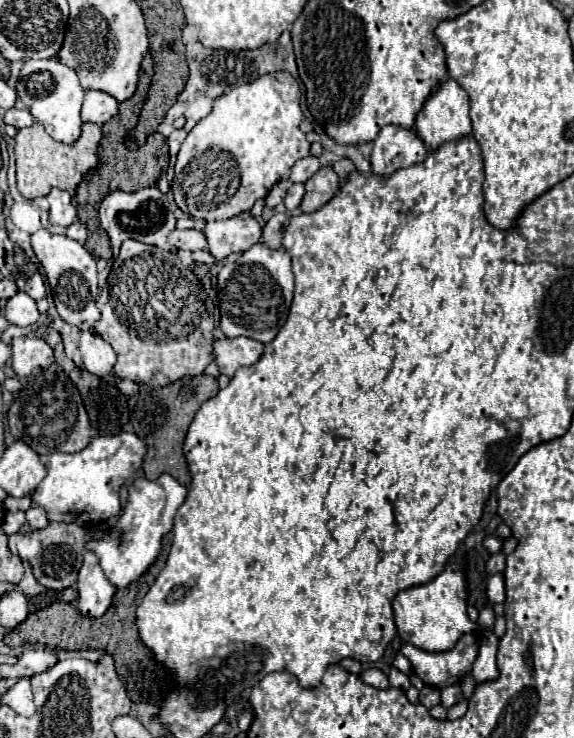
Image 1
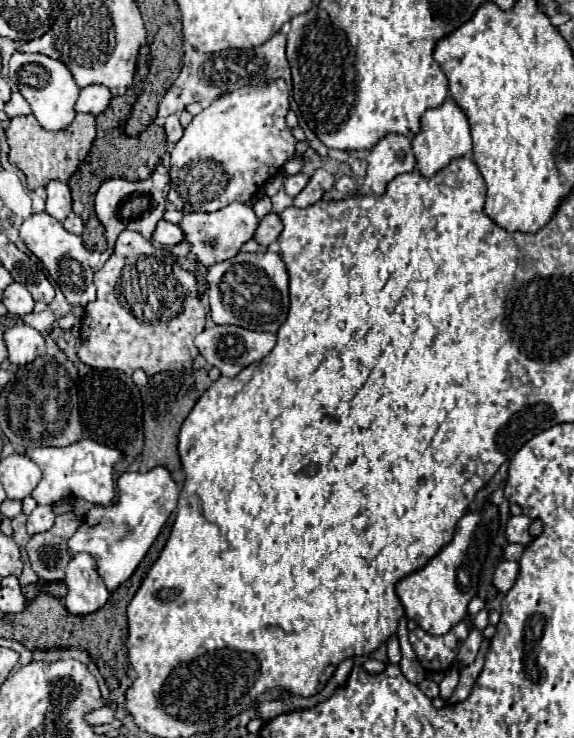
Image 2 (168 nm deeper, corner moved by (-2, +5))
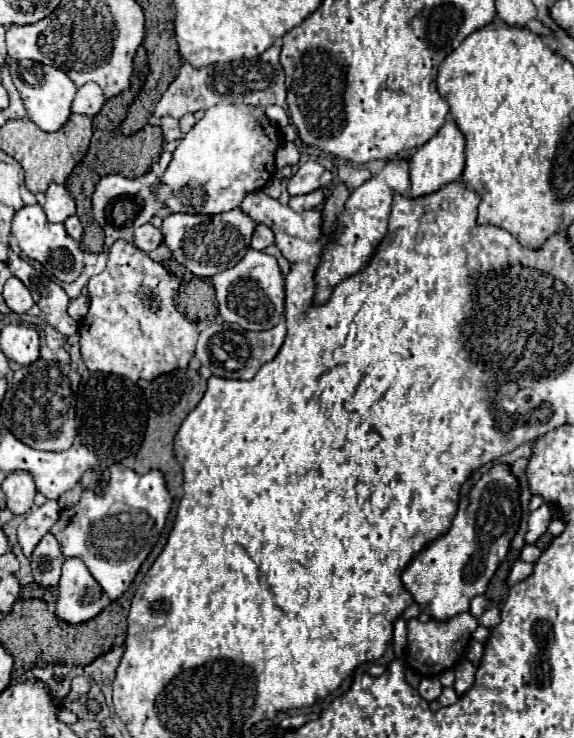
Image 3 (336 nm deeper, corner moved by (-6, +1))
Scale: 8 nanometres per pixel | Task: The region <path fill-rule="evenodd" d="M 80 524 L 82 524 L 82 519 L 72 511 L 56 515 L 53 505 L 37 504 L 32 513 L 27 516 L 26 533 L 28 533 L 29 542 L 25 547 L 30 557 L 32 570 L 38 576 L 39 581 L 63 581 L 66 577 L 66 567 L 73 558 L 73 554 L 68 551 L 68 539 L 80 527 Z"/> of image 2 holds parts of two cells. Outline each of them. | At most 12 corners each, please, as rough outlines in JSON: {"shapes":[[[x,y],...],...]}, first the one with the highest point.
{"shapes":[[[37,504],[27,516],[28,537],[50,530],[53,505]],[[57,515],[29,537],[26,552],[39,581],[63,581],[73,558],[68,539],[82,519]]]}

